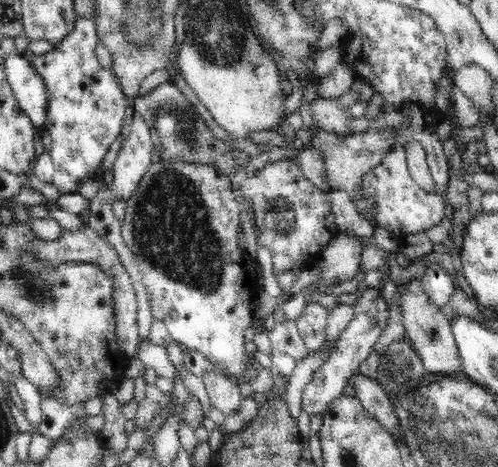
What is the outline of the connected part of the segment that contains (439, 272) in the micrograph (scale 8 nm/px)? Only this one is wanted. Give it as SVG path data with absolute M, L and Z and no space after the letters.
M432 265L430 268L426 268L424 276L421 278L421 285L428 294L430 301L441 309L448 308L452 293L457 287L446 269L440 265Z

